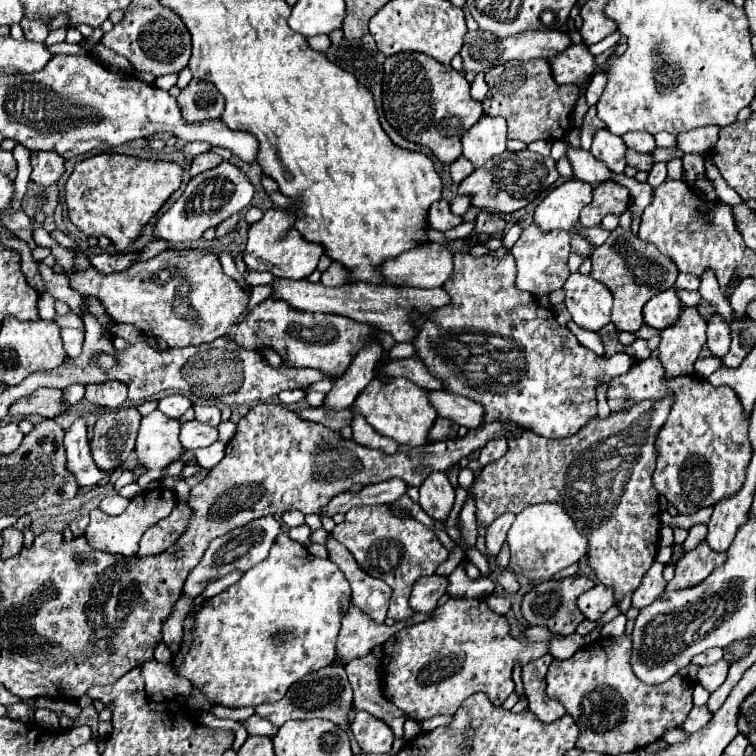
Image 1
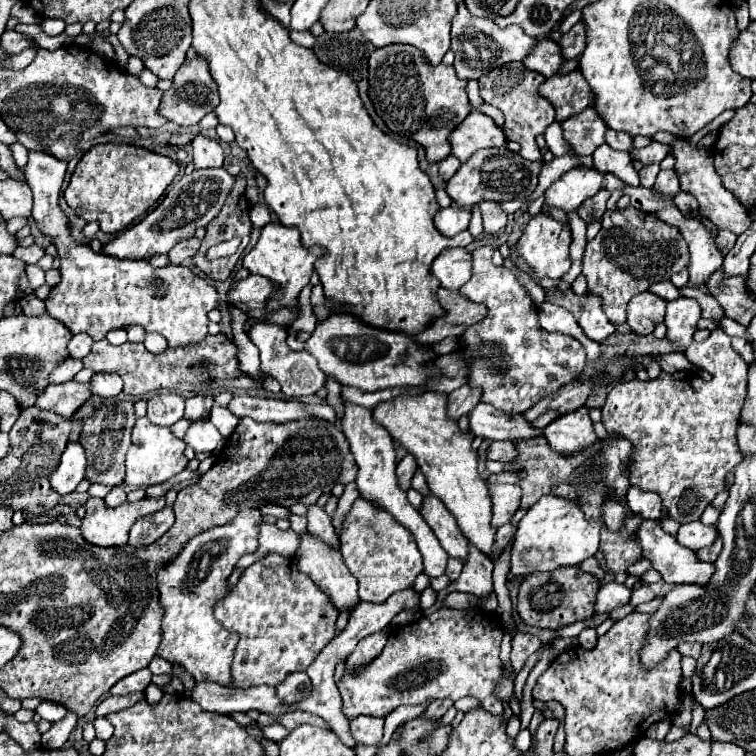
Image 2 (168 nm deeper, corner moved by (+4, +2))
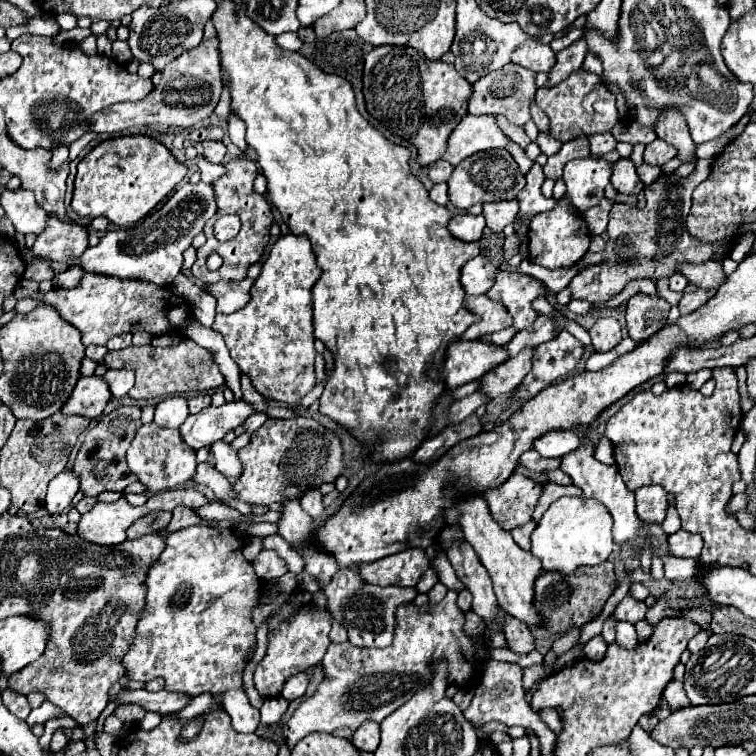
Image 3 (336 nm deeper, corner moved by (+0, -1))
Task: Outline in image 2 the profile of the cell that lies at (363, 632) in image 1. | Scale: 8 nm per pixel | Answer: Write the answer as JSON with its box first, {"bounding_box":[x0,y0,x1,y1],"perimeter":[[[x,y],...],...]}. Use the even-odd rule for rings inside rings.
{"bounding_box":[296,531,358,609],"perimeter":[[[308,531],[300,533],[298,539],[300,539],[300,547],[296,551],[298,569],[304,575],[310,575],[310,579],[318,585],[318,589],[332,599],[332,603],[334,603],[336,609],[342,609],[342,607],[354,609],[354,605],[358,603],[358,581],[354,579],[354,575],[344,565],[340,549],[328,547],[328,543],[322,543],[322,539],[318,539],[316,535],[310,535]]]}

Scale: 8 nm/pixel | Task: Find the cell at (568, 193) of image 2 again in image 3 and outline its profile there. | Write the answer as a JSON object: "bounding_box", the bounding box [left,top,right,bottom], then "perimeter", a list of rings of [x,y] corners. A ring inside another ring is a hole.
{"bounding_box":[562,158,610,210],"perimeter":[[[602,158],[570,160],[564,166],[562,180],[566,184],[568,200],[580,210],[596,206],[604,198],[604,188],[610,182],[610,162]]]}

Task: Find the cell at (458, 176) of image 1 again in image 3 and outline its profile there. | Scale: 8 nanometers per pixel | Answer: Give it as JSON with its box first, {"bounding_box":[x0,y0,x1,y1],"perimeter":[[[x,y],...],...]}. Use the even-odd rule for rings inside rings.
{"bounding_box":[428,160,454,184],"perimeter":[[[438,160],[438,162],[434,162],[434,164],[430,166],[428,176],[430,176],[430,180],[432,180],[434,184],[438,184],[438,182],[448,182],[448,178],[452,176],[452,172],[454,172],[454,166],[452,166],[452,164],[448,164],[448,162],[444,162],[444,160]]]}

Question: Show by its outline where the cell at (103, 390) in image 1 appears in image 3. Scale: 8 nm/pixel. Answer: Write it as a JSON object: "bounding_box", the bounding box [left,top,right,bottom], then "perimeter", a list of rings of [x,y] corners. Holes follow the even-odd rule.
{"bounding_box":[104,370,134,398],"perimeter":[[[108,370],[104,374],[104,380],[108,382],[114,398],[124,398],[128,394],[128,390],[134,386],[134,372],[130,372],[130,370]]]}

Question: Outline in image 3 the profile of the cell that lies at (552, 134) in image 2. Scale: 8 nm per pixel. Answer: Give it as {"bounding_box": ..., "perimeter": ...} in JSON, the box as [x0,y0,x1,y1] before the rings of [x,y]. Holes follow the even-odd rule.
{"bounding_box":[532,104,550,134],"perimeter":[[[534,104],[532,106],[532,120],[534,120],[534,124],[538,126],[538,130],[542,132],[542,134],[550,134],[550,124],[548,124],[548,118],[546,118],[546,114]]]}

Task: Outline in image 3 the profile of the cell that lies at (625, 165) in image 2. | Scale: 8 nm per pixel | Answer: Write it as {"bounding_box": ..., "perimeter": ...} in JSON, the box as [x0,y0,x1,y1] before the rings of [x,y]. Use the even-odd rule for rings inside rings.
{"bounding_box":[610,158,644,194],"perimeter":[[[620,158],[612,164],[610,184],[622,194],[640,194],[640,190],[644,188],[642,180],[636,174],[636,166],[630,158]]]}

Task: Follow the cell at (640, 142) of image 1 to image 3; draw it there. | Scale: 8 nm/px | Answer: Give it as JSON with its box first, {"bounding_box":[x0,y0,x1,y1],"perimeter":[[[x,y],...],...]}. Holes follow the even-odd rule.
{"bounding_box":[588,132,618,156],"perimeter":[[[606,132],[606,134],[594,134],[594,136],[588,136],[590,140],[590,150],[592,150],[592,156],[600,156],[600,154],[606,154],[606,152],[612,152],[616,150],[616,144],[618,140]]]}

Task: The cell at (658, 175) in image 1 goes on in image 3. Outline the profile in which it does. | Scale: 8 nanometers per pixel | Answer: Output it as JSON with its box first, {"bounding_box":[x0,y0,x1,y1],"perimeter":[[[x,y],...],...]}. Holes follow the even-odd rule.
{"bounding_box":[636,164,662,186],"perimeter":[[[642,164],[642,166],[638,166],[636,170],[638,170],[640,180],[642,180],[646,186],[650,186],[652,182],[656,182],[656,180],[660,178],[660,174],[662,174],[662,170],[660,170],[658,166],[648,166],[648,164]]]}

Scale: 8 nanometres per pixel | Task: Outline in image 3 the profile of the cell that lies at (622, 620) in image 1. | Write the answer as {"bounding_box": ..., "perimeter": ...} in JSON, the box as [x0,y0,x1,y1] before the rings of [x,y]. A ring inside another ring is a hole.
{"bounding_box":[601,616,616,644],"perimeter":[[[610,616],[604,623],[601,635],[608,644],[615,642],[616,640],[615,624],[616,620],[613,616]]]}

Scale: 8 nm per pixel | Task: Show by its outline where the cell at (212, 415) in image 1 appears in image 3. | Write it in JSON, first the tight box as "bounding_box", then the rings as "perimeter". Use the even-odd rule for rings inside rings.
{"bounding_box":[188,394,210,414],"perimeter":[[[204,394],[204,396],[194,396],[188,400],[188,406],[190,406],[190,414],[198,414],[200,410],[204,410],[206,406],[210,406],[210,396]]]}

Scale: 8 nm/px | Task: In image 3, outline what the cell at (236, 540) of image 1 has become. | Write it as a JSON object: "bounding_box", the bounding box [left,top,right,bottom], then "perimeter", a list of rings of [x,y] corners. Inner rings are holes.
{"bounding_box":[124,526,260,734],"perimeter":[[[188,526],[172,532],[166,540],[166,548],[148,570],[146,578],[146,610],[136,626],[136,638],[130,652],[124,656],[128,676],[132,680],[148,682],[162,676],[166,690],[184,694],[210,692],[222,698],[224,710],[232,718],[234,730],[250,734],[260,724],[260,712],[248,702],[246,690],[242,688],[242,672],[248,662],[248,654],[256,644],[256,626],[250,618],[250,610],[258,598],[260,578],[256,576],[250,562],[246,562],[242,550],[246,538],[230,526]]]}

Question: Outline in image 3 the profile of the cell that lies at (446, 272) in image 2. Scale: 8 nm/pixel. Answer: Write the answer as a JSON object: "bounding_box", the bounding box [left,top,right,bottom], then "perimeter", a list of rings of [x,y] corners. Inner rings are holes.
{"bounding_box":[460,254,496,294],"perimeter":[[[482,254],[468,260],[460,270],[460,282],[466,294],[486,294],[486,290],[494,284],[496,266],[484,258]]]}

